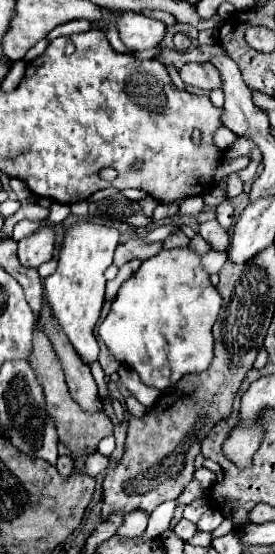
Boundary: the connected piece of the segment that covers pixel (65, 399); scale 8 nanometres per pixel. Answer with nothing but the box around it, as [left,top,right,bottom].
[29,330,113,452]

